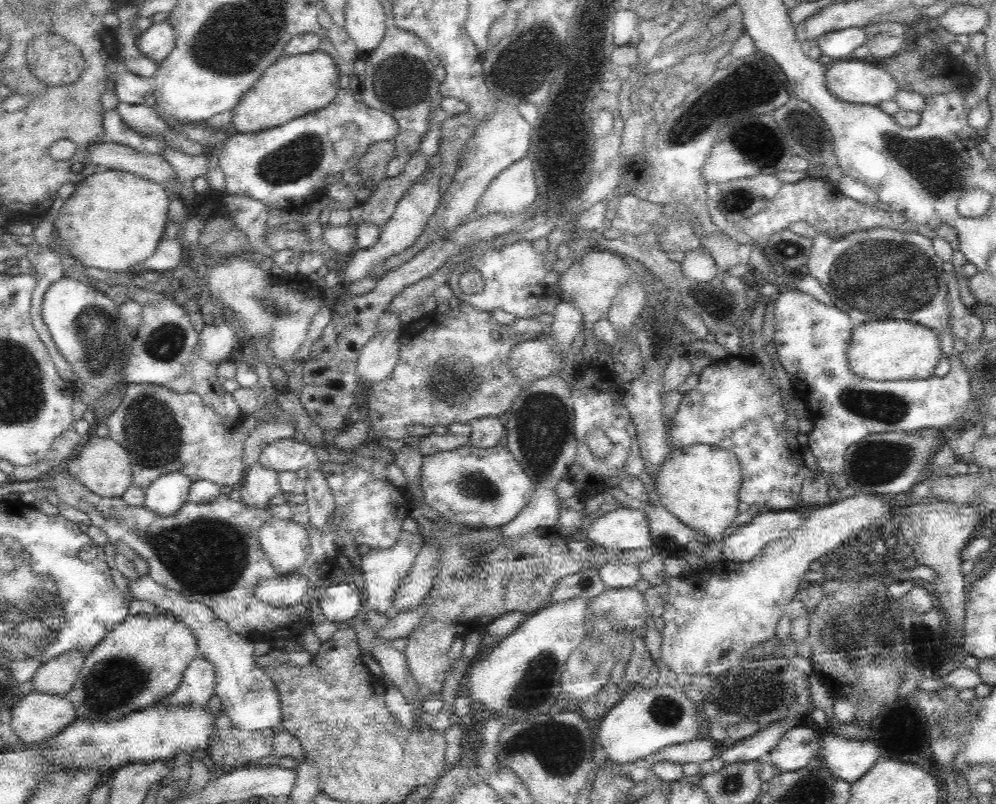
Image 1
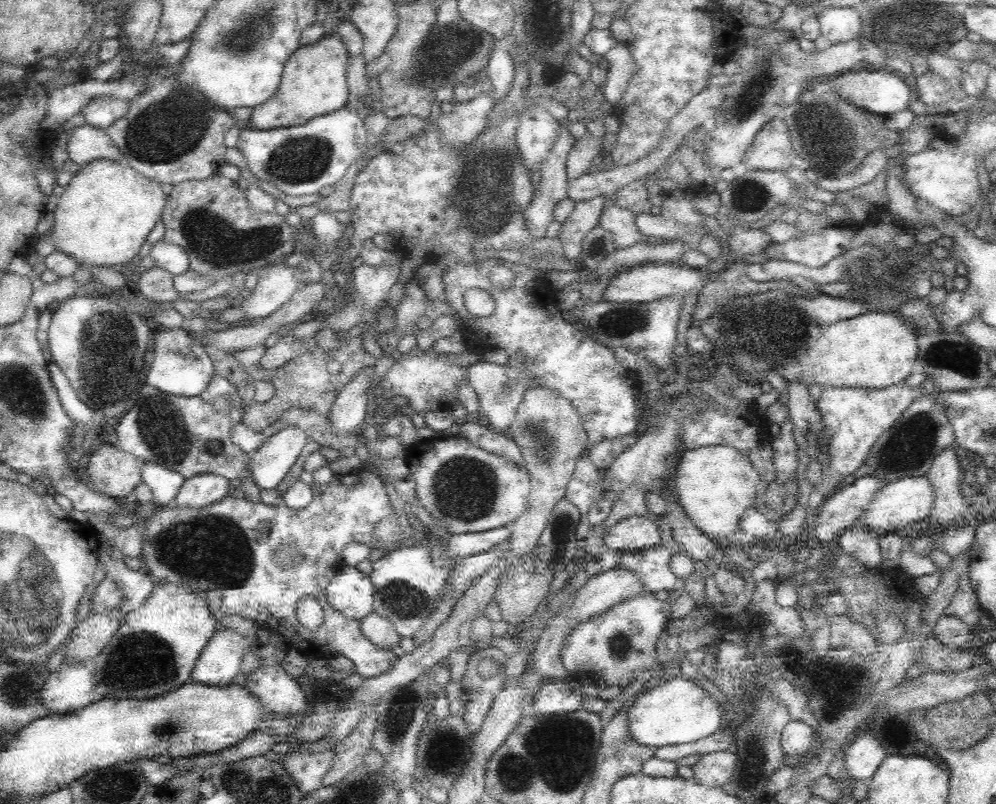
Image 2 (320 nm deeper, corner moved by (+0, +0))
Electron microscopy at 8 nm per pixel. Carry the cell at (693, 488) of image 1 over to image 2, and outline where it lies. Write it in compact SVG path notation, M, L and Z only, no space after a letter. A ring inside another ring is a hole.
M710 445L694 450L687 449L684 452L678 462L675 482L678 500L694 526L708 535L713 543L726 544L728 538L740 530L739 523L744 512L754 504L760 475L752 466L750 459L738 449L728 445Z

